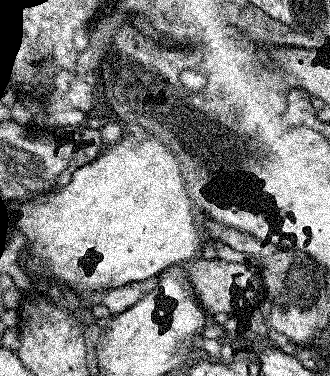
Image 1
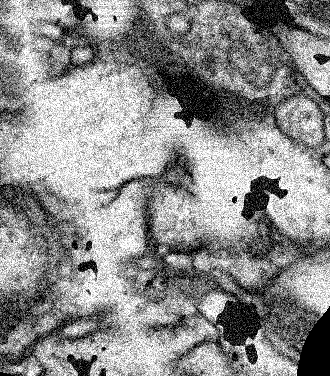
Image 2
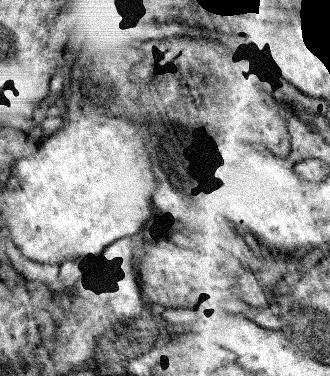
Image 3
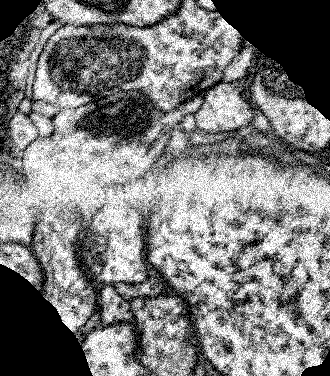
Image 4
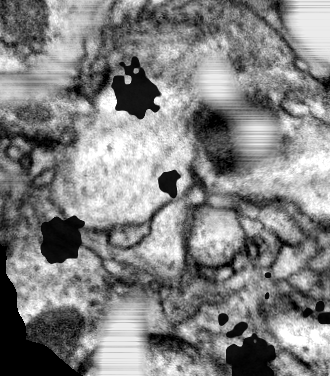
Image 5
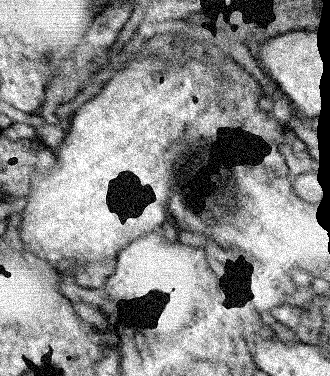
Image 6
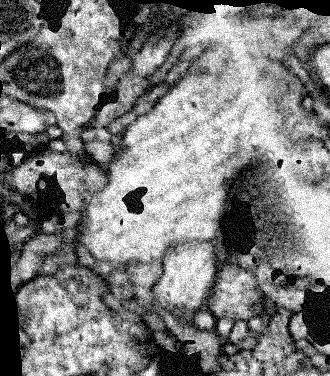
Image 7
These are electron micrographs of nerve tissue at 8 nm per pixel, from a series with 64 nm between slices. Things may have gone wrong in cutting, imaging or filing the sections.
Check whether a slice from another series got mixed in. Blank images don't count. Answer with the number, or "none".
4

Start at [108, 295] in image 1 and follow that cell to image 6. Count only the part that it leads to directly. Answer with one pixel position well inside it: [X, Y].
[91, 274]

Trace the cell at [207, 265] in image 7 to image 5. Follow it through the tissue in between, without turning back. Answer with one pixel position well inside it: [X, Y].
[165, 247]

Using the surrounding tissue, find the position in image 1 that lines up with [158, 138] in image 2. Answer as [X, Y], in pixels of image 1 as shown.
[185, 221]

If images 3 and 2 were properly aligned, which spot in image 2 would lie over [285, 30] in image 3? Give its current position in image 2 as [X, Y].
[323, 43]

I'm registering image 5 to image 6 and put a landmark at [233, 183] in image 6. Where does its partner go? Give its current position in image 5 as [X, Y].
[282, 138]

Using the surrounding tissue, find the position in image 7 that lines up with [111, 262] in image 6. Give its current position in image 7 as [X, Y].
[157, 272]

